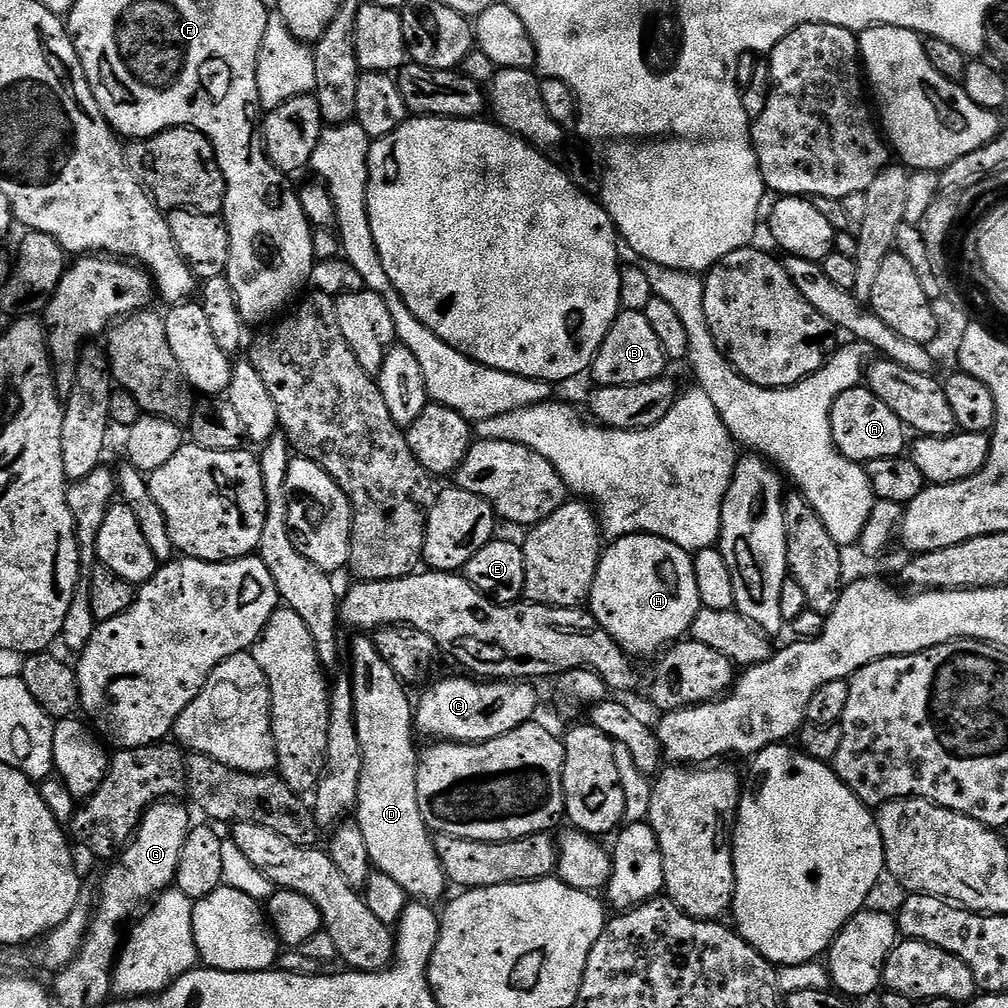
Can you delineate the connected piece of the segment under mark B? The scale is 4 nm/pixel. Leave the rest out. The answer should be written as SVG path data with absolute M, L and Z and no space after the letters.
M621 310L610 326L606 338L602 338L602 346L596 351L592 360L590 376L593 376L599 387L634 386L642 382L661 379L665 375L666 357L654 334L650 322L646 322L644 312L626 312Z

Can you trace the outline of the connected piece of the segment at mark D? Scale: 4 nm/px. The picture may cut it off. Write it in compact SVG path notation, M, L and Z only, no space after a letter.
M364 634L357 637L352 644L350 675L352 685L356 688L356 725L358 742L362 745L362 778L358 782L354 819L362 830L362 835L366 837L373 869L394 878L404 895L413 901L435 905L436 900L445 899L446 877L442 862L438 862L433 833L422 818L422 810L418 806L418 748L416 752L414 700L408 697L409 689L404 681L398 678L398 674L394 674L394 670L390 670L386 658L378 654L375 639Z

